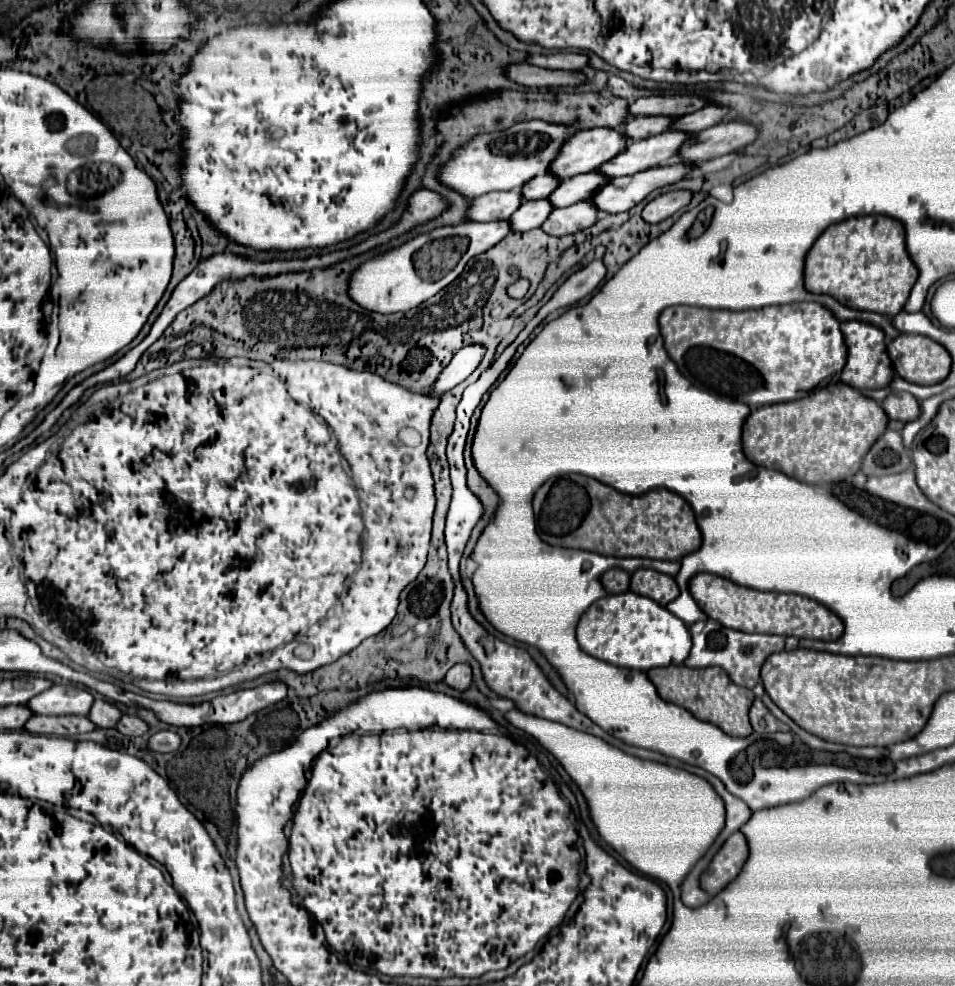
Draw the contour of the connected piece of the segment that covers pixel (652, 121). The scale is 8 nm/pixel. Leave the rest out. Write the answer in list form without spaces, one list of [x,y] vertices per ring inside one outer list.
[[[634,116],[634,120],[626,124],[624,132],[626,136],[630,136],[630,140],[642,140],[646,136],[654,136],[670,130],[674,120],[676,120],[674,116]]]

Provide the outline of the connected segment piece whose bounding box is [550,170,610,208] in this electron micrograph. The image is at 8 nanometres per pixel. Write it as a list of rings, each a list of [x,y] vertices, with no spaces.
[[[598,170],[586,172],[586,174],[578,174],[578,176],[572,176],[572,178],[566,178],[556,188],[556,192],[550,194],[550,202],[554,204],[554,208],[564,208],[564,206],[576,204],[578,200],[590,200],[608,182],[610,182],[610,178],[604,176],[604,174],[600,174]]]

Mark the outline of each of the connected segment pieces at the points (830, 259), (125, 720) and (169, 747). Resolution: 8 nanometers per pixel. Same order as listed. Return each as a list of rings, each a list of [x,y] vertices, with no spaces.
[[[882,214],[852,216],[828,226],[806,256],[804,280],[810,292],[824,292],[850,308],[872,310],[896,316],[908,302],[910,290],[918,280],[908,250],[904,226]]]
[[[122,716],[116,728],[126,736],[142,736],[150,730],[150,726],[138,716]]]
[[[162,730],[150,738],[150,750],[154,752],[172,752],[180,746],[180,736],[172,730]]]

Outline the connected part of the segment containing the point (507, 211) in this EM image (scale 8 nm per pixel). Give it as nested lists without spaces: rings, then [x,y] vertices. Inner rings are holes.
[[[488,192],[472,200],[468,218],[474,222],[492,222],[492,220],[508,220],[522,204],[522,192]]]

